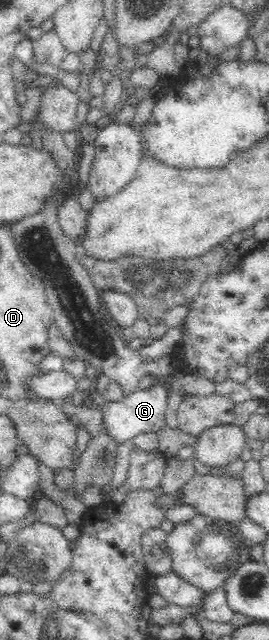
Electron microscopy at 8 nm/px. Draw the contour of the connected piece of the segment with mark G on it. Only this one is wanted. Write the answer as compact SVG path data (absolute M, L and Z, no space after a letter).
M155 380L155 384L146 391L137 390L123 397L122 401L106 402L99 409L102 412L103 430L111 437L117 446L140 433L153 433L165 427L165 414L169 399L169 387L163 385L163 380Z

